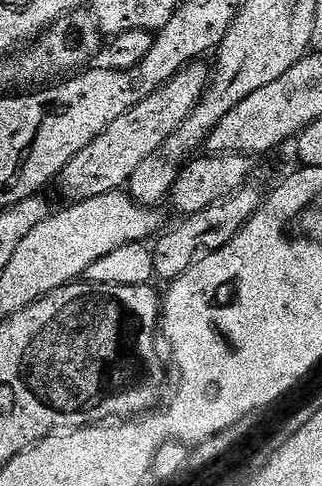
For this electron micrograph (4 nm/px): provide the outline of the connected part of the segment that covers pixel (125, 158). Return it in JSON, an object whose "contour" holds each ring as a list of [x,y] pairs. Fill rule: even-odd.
{"contour":[[[206,61],[191,62],[184,70],[172,76],[171,81],[157,88],[141,104],[129,108],[125,116],[117,116],[113,124],[93,140],[93,144],[85,144],[69,164],[59,173],[57,187],[67,197],[68,203],[93,200],[93,196],[105,196],[114,190],[123,190],[128,180],[137,172],[141,160],[149,160],[160,148],[185,124],[185,120],[193,112],[193,108],[202,100],[209,89],[209,66]]]}

